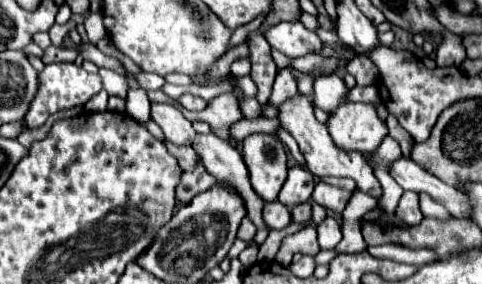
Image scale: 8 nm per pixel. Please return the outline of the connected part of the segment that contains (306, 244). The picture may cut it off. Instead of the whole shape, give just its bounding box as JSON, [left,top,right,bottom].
[276,225,320,267]

